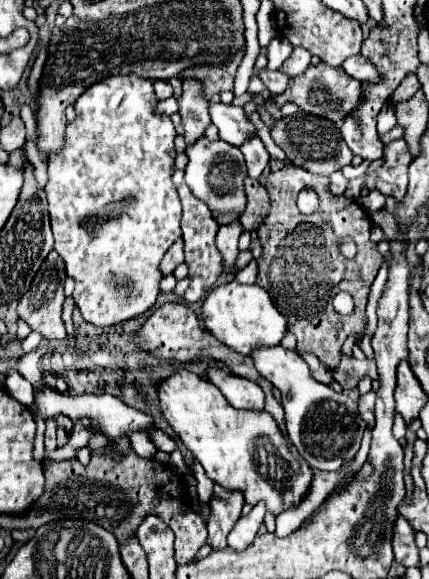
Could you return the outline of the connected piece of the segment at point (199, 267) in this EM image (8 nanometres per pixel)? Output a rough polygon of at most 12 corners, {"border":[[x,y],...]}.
{"border":[[173,172],[183,204],[187,304],[201,302],[223,274],[219,226]]}

